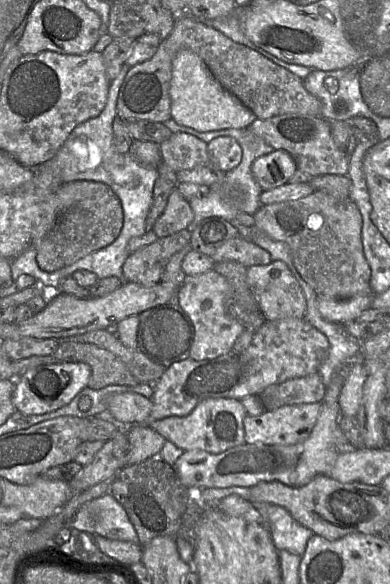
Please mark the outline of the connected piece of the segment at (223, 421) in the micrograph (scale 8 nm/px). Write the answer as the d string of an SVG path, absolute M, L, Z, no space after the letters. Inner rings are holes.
M207 398L198 403L186 416L169 416L152 422L150 426L167 441L188 450L204 450L219 454L245 442L244 417L247 412L241 401L233 398Z

